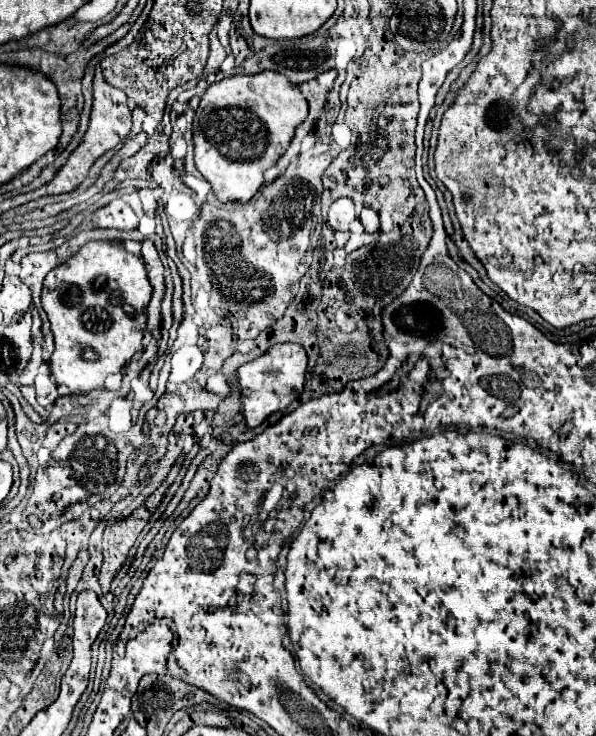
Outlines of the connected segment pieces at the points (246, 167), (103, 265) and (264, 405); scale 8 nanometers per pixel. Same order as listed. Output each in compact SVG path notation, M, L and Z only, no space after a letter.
M276 71L234 75L212 83L194 115L194 163L222 201L250 201L264 183L264 171L288 149L294 129L308 117L308 101Z
M90 241L78 249L68 261L54 267L42 289L42 309L46 311L54 335L54 353L48 361L56 383L70 387L72 393L88 393L104 387L104 379L120 373L130 359L142 351L142 335L146 329L146 307L152 297L152 287L144 269L144 261L124 249L116 241Z
M278 343L258 359L238 367L240 403L246 427L258 427L274 411L286 409L294 401L294 391L302 393L306 383L306 369L308 369L308 355L296 343Z

